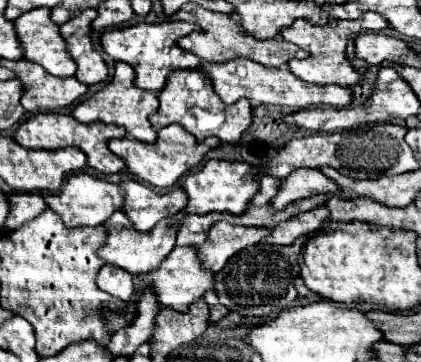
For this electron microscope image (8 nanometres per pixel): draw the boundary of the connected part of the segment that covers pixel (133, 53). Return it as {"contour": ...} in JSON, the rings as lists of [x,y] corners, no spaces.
{"contour":[[[166,21],[160,25],[148,25],[138,23],[134,27],[126,29],[110,29],[102,35],[102,49],[116,61],[124,61],[134,67],[136,71],[136,87],[160,93],[160,89],[166,85],[166,79],[176,69],[198,69],[200,59],[194,53],[188,53],[178,47],[178,39],[192,33],[202,31],[196,23],[184,23],[184,21]]]}

